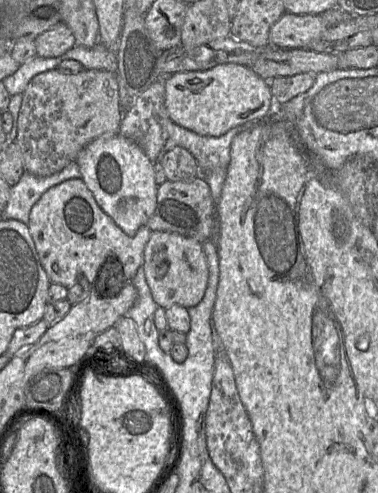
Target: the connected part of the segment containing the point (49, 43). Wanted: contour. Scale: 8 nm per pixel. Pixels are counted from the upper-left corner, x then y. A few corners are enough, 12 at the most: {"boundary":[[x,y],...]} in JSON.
{"boundary":[[57,23],[35,39],[37,55],[59,57],[76,45]]}

